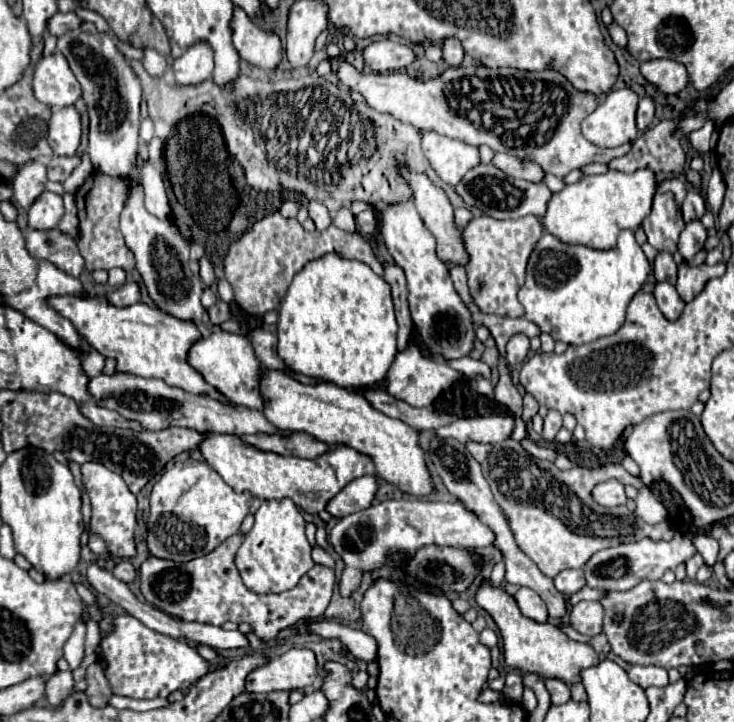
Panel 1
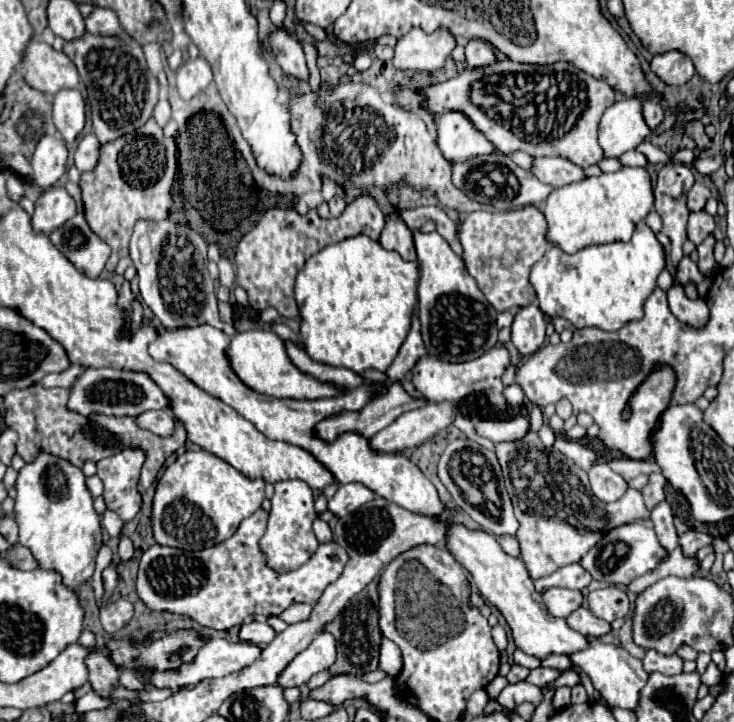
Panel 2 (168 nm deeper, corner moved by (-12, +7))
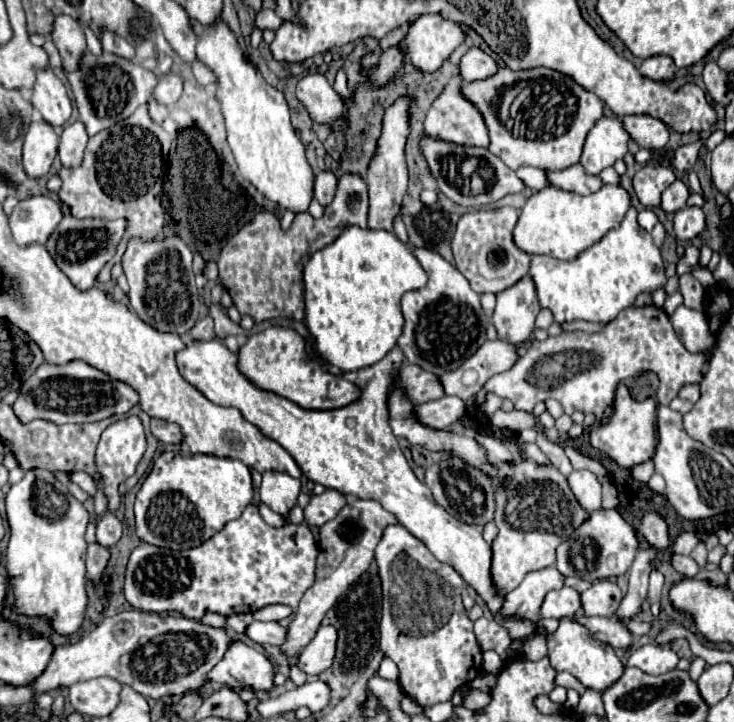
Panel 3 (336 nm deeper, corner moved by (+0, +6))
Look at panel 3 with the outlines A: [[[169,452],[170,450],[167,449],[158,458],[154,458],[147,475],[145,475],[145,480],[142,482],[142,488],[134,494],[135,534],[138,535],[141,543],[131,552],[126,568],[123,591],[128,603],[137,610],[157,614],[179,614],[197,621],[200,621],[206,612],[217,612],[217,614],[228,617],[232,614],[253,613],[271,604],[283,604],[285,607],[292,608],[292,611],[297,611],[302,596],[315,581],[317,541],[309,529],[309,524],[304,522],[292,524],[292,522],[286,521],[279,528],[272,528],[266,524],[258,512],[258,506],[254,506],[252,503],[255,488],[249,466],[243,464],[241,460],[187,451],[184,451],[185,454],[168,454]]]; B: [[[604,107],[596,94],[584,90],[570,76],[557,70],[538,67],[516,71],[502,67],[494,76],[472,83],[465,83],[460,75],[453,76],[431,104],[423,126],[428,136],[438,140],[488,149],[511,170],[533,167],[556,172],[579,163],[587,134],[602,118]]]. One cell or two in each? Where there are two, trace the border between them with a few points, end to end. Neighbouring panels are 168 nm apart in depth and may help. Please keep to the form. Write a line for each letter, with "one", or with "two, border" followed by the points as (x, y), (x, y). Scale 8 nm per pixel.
A: two, border (251, 503), (238, 517), (228, 521), (196, 547), (171, 549), (151, 543), (141, 543)
B: two, border (464, 82), (462, 84), (463, 94), (476, 106), (486, 124), (489, 137), (488, 148)

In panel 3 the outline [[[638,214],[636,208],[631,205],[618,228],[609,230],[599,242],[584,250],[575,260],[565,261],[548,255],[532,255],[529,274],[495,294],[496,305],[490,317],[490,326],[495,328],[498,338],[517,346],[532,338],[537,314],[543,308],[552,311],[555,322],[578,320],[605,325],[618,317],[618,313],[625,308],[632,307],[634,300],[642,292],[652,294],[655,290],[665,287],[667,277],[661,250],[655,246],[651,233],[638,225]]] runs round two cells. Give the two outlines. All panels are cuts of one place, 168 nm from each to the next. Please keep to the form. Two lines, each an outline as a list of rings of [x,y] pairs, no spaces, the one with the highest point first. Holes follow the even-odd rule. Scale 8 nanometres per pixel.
[[[631,205],[618,228],[609,230],[599,242],[584,250],[575,260],[557,260],[548,255],[531,256],[529,276],[534,282],[540,307],[552,311],[555,322],[578,320],[605,325],[618,317],[618,313],[625,308],[632,307],[634,300],[642,292],[652,294],[665,287],[667,277],[661,250],[655,246],[651,233],[638,225],[638,214],[636,208]]]
[[[526,274],[517,280],[516,284],[509,285],[509,288],[495,294],[495,297],[496,305],[490,317],[490,326],[495,328],[498,338],[517,346],[532,338],[537,314],[541,311],[532,277]]]

